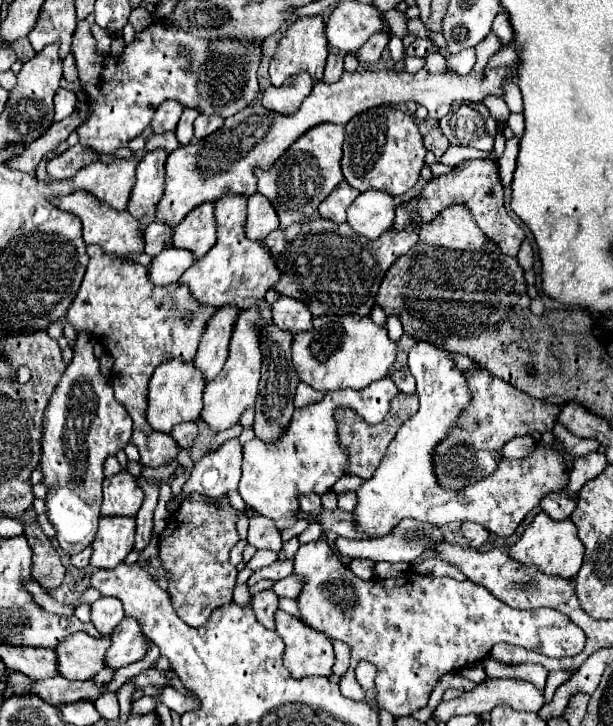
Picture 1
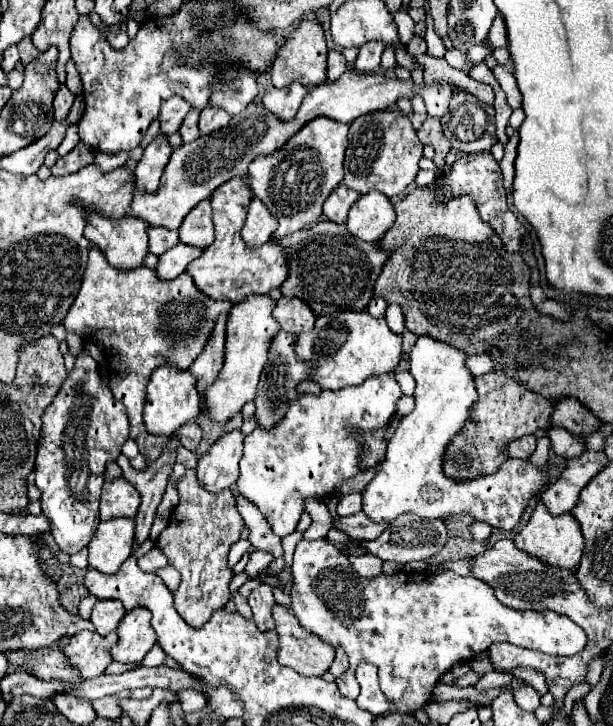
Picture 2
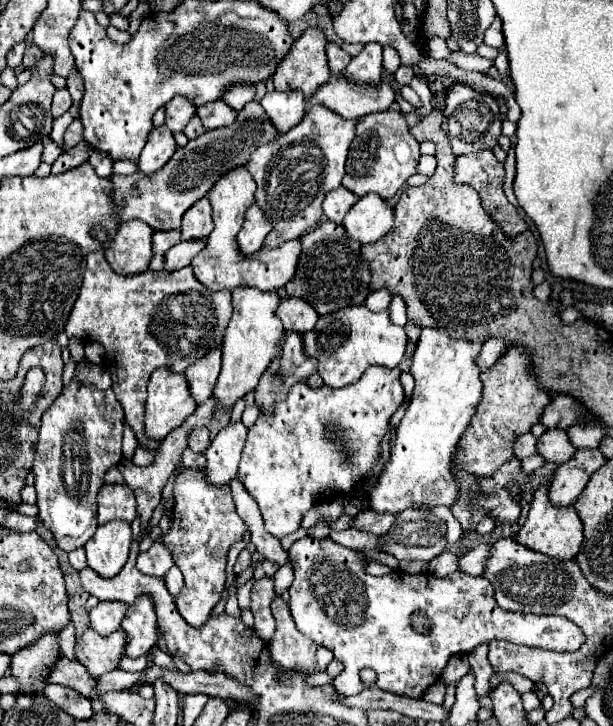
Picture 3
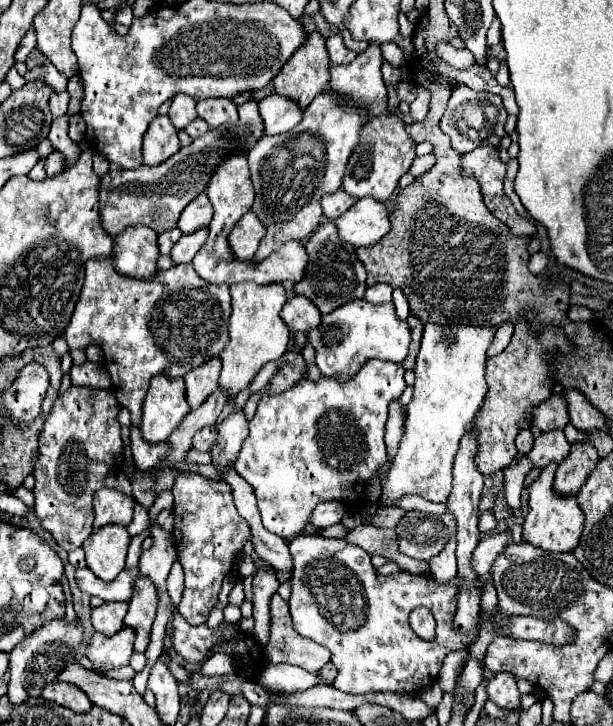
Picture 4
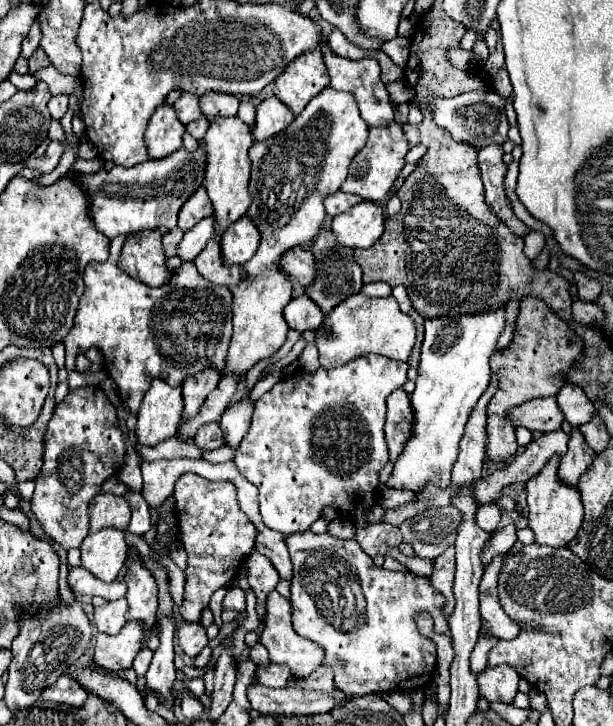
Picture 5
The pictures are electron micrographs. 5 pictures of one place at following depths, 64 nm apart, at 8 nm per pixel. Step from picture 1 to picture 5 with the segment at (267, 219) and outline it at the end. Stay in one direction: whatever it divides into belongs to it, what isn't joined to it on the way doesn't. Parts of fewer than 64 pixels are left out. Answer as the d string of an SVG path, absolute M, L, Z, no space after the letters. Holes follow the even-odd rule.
M242 216L234 224L230 224L220 238L222 262L228 266L242 266L256 254L258 242L260 232L252 224L252 220L248 220L248 216Z

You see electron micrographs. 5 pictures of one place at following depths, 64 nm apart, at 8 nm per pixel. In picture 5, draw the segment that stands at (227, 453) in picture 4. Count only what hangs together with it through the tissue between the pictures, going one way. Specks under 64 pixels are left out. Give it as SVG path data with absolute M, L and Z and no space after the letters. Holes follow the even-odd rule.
M250 396L238 400L236 404L230 404L222 418L220 418L220 428L224 432L224 440L230 446L238 446L240 440L244 438L244 434L250 428L250 420L252 420L252 412L254 412L254 402L250 400Z

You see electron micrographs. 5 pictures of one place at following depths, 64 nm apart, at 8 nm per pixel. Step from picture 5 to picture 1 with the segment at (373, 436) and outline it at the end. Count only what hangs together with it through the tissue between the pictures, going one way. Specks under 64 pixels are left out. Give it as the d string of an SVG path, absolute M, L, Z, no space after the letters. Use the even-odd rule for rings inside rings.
M390 376L372 382L362 390L336 390L326 392L320 402L296 408L292 420L284 434L276 442L264 442L258 436L244 444L242 478L238 492L246 506L256 508L256 512L274 520L276 528L282 532L296 524L300 514L298 496L300 494L326 494L332 490L338 478L342 478L348 466L348 452L342 450L336 434L336 410L354 410L366 424L378 424L390 410L390 402L400 390Z

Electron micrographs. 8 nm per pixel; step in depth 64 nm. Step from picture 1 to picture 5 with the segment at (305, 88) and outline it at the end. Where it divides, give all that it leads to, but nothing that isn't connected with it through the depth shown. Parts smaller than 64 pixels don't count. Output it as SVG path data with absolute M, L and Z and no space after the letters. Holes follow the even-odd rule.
M266 98L258 108L256 108L256 122L254 122L254 136L256 140L268 140L274 134L282 132L288 128L288 124L294 120L292 112L276 98Z

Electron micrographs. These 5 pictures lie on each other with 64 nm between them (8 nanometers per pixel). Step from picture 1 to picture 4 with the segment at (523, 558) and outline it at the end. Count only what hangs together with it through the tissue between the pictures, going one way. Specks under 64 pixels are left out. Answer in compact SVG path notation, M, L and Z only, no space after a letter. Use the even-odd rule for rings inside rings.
M552 462L548 464L548 468L544 468L538 476L538 480L534 480L528 486L528 516L524 520L524 530L522 536L526 538L526 542L540 546L544 550L550 552L572 552L580 540L582 534L582 520L584 514L580 512L580 506L576 502L576 496L562 496L560 492L554 490L554 472L556 472L558 464Z

